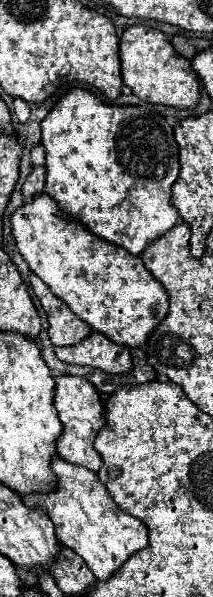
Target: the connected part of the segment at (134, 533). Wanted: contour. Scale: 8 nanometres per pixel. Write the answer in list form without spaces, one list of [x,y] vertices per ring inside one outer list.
[[[58,455],[52,457],[52,471],[56,475],[56,487],[48,493],[28,493],[22,501],[28,507],[44,507],[54,523],[58,541],[76,551],[92,569],[96,579],[108,579],[122,565],[122,561],[148,545],[146,525],[112,501],[94,471],[72,465]]]

